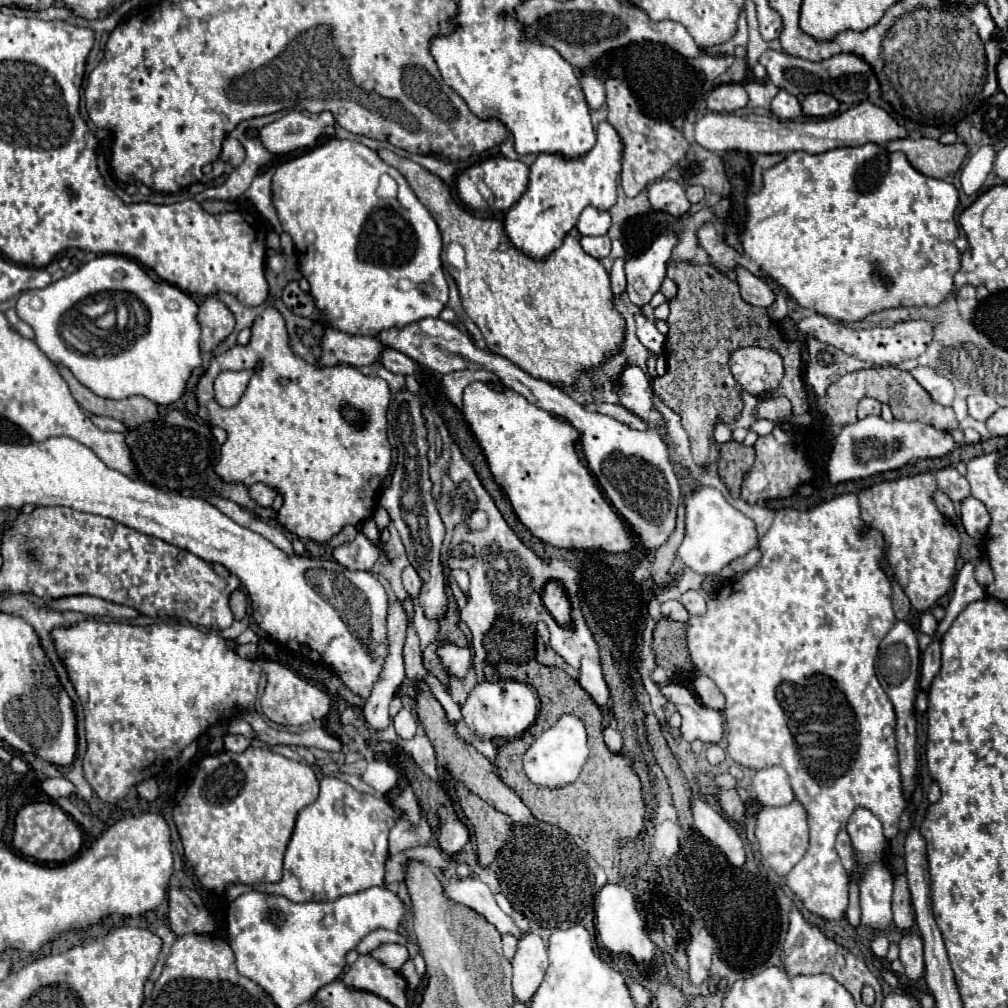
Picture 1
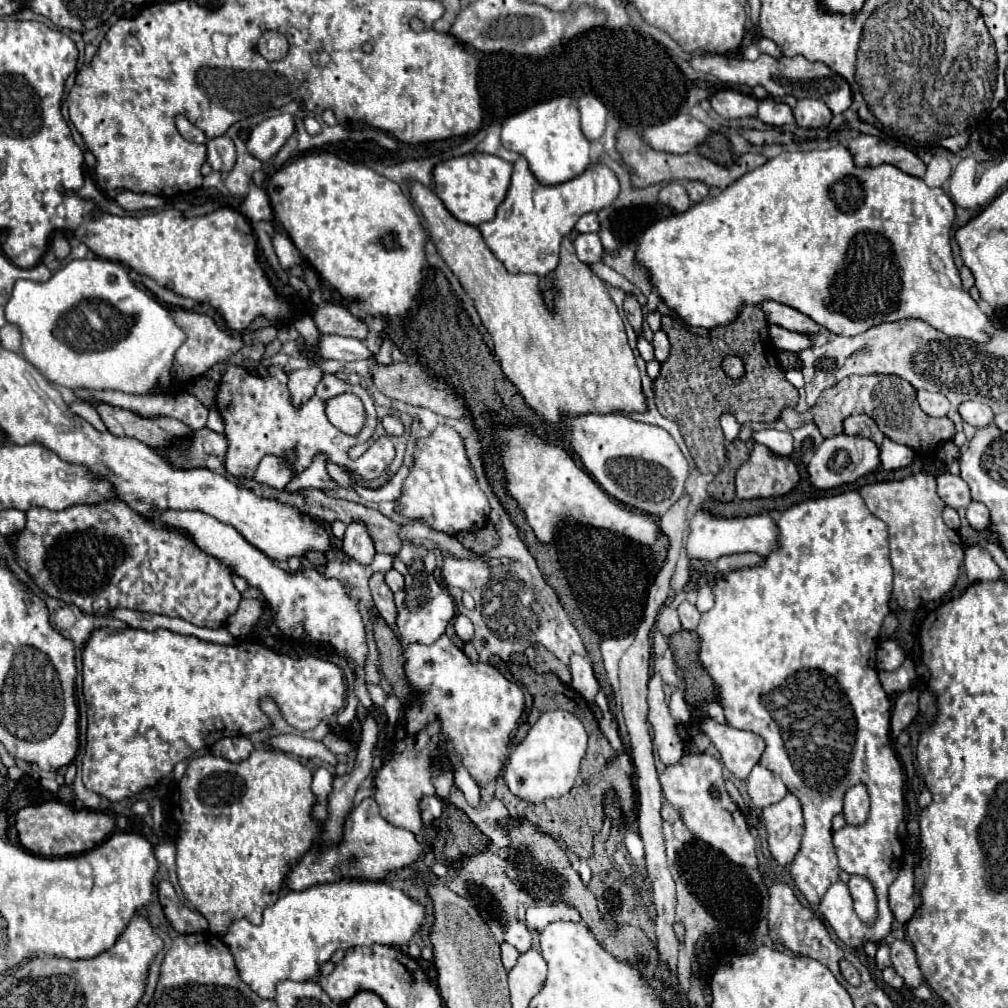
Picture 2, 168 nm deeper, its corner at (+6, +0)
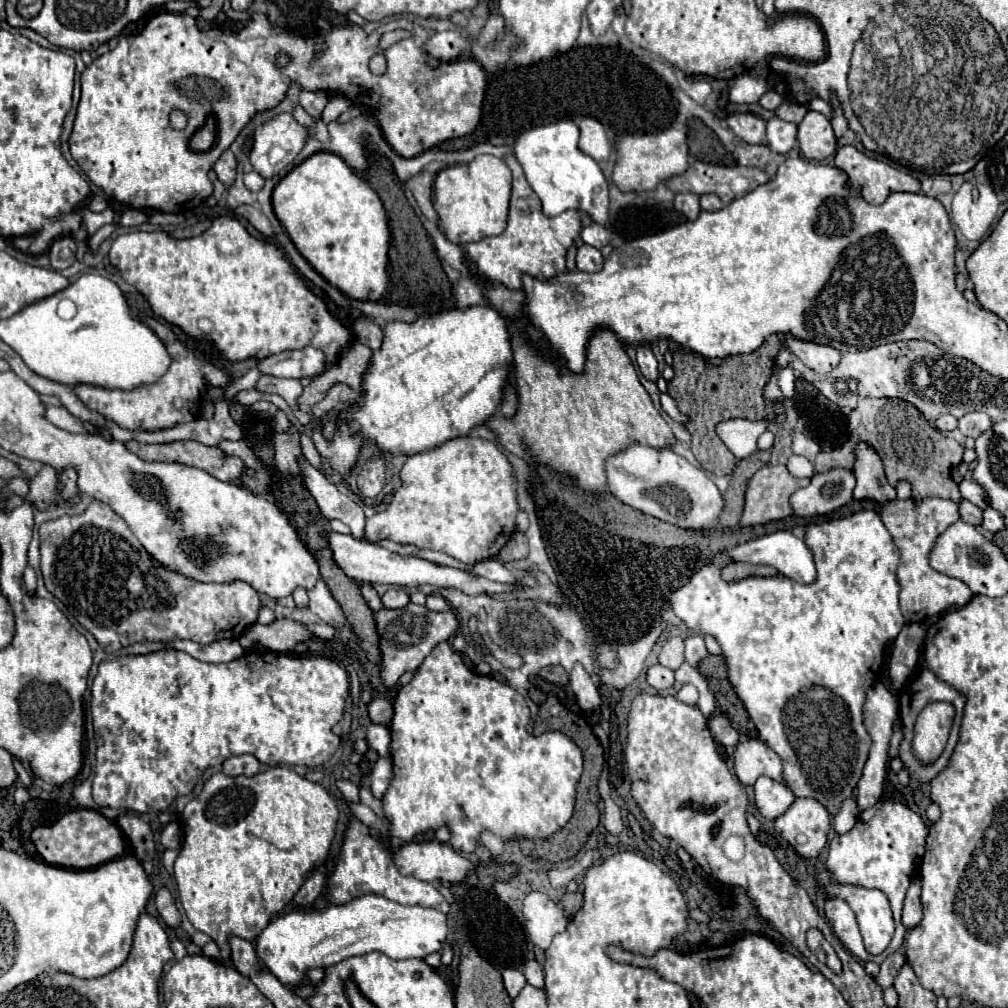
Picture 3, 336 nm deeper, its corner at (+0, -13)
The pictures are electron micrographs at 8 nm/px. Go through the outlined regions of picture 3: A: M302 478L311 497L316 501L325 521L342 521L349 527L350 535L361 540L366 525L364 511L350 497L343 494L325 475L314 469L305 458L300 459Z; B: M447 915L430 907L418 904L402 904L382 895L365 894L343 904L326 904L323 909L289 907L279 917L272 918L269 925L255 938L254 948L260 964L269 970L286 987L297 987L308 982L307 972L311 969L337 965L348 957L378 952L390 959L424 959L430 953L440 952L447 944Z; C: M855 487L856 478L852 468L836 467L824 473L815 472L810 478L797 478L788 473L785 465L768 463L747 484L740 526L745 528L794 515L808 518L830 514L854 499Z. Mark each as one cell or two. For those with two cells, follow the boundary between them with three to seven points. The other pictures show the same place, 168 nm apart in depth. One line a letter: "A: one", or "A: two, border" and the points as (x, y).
A: one
B: one
C: two, border (810, 478), (809, 484), (799, 488), (789, 499), (795, 514)

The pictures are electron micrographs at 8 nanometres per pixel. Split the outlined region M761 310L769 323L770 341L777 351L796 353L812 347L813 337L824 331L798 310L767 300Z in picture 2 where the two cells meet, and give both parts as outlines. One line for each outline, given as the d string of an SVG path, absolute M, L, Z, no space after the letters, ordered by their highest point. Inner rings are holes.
M774 300L763 302L760 308L763 310L769 325L781 326L785 330L804 334L812 338L824 331L822 327L819 327L816 322L813 322L805 314L801 314L798 310L785 306L785 304L779 304L779 302Z
M770 325L769 333L770 341L777 351L798 354L801 350L806 350L813 346L812 337L785 330L781 326Z

